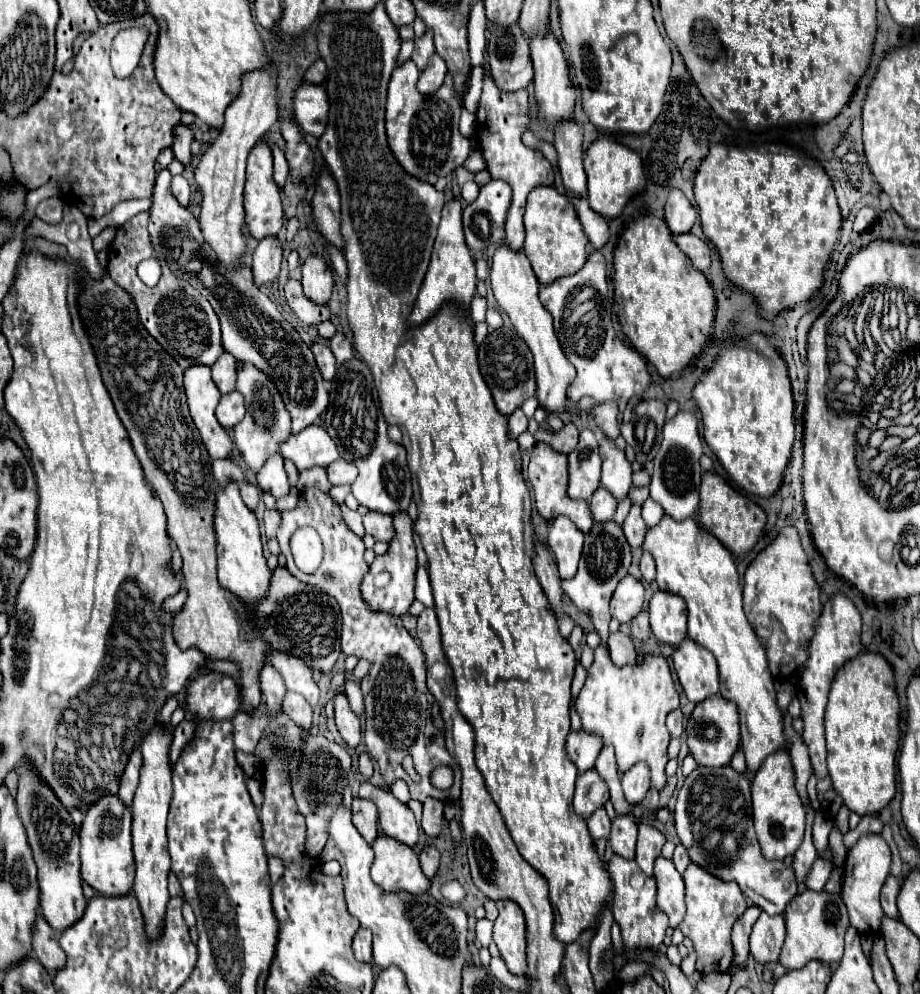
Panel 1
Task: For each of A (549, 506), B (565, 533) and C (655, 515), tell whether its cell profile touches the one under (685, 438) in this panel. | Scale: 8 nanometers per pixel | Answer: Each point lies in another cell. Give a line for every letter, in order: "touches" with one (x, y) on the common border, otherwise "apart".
A: apart
B: apart
C: touches (658, 503)

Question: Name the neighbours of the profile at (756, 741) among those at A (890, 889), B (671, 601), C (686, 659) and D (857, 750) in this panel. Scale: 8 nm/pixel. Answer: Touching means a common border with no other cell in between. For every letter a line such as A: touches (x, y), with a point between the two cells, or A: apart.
A: apart
B: touches (685, 604)
C: touches (713, 658)
D: apart

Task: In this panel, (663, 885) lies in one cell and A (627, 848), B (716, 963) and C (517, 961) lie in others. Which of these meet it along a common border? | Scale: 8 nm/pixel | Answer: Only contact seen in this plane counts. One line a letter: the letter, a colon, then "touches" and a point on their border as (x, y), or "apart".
A: apart
B: touches (684, 900)
C: apart

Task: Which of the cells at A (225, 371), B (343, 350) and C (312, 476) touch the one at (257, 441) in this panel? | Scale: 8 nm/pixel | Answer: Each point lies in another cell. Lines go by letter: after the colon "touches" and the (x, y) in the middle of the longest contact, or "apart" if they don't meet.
A: touches (235, 376)
B: apart
C: apart

